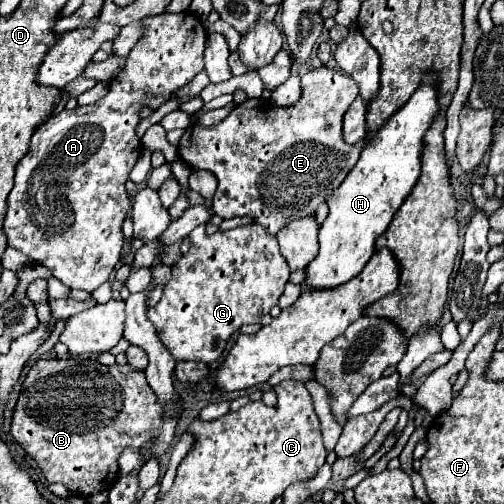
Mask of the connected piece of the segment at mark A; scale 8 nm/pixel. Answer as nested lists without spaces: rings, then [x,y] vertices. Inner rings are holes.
[[[164,12],[144,18],[142,36],[130,50],[120,74],[112,78],[110,92],[94,104],[78,106],[74,110],[62,110],[58,116],[48,118],[34,132],[28,154],[16,166],[4,232],[10,246],[52,270],[54,278],[64,282],[68,288],[94,292],[110,278],[110,272],[118,264],[124,244],[122,220],[130,210],[130,200],[124,184],[142,150],[140,138],[136,136],[136,126],[140,122],[138,110],[150,96],[164,96],[166,100],[172,98],[178,88],[186,86],[200,70],[204,70],[206,36],[208,32],[204,24],[192,12]]]

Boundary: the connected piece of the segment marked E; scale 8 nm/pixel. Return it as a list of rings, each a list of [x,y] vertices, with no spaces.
[[[326,66],[308,70],[302,76],[302,96],[288,108],[274,106],[266,98],[248,98],[238,104],[222,122],[214,126],[190,124],[178,144],[178,156],[194,170],[208,170],[218,178],[218,194],[214,196],[214,212],[220,218],[252,216],[260,222],[268,234],[276,234],[284,222],[314,214],[316,208],[326,202],[326,196],[340,186],[348,170],[358,162],[362,144],[346,144],[340,126],[348,106],[358,96],[356,82],[342,72]]]

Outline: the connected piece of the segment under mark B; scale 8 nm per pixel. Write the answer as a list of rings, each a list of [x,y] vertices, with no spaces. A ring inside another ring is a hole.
[[[54,358],[38,360],[28,370],[14,408],[10,434],[26,450],[26,454],[38,462],[44,478],[50,484],[60,482],[72,494],[90,496],[116,484],[116,458],[120,450],[128,446],[140,448],[144,442],[148,442],[148,434],[152,434],[156,426],[160,426],[160,408],[156,406],[156,396],[152,390],[148,390],[148,382],[142,372],[134,370],[130,364],[104,366],[96,360]]]

